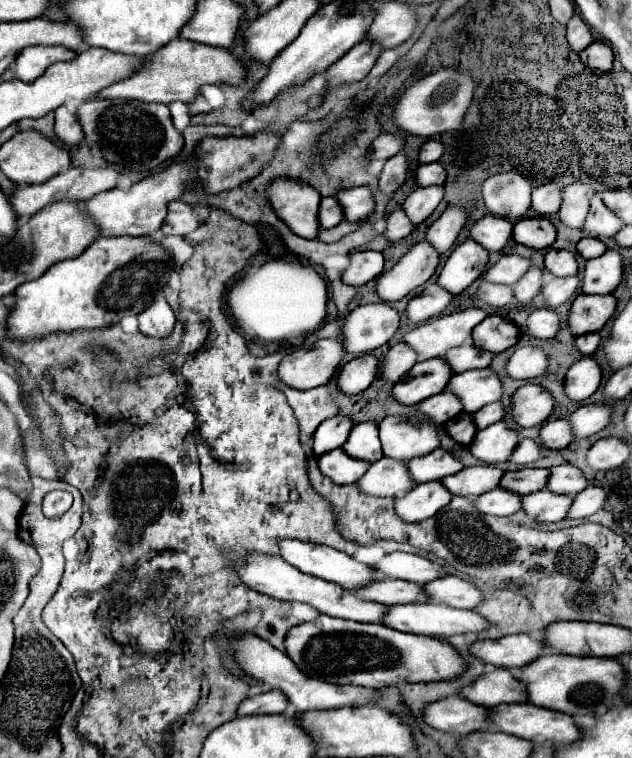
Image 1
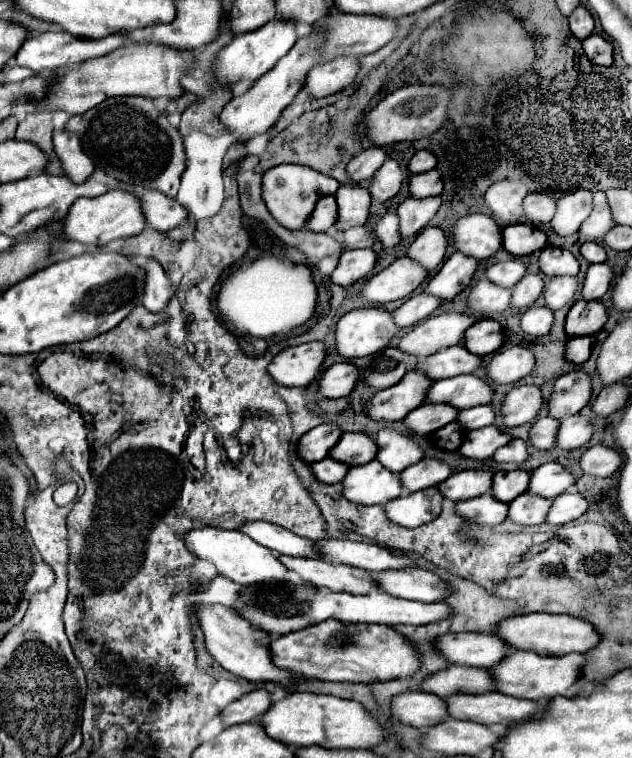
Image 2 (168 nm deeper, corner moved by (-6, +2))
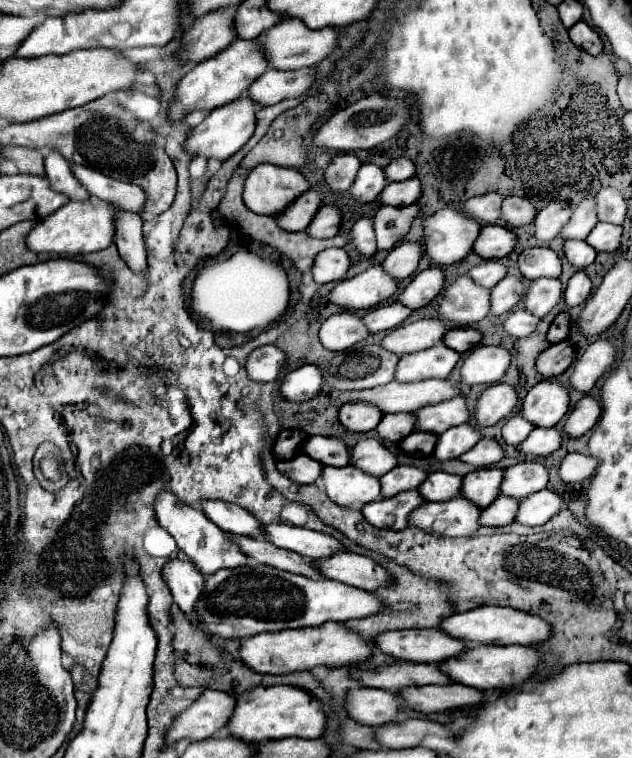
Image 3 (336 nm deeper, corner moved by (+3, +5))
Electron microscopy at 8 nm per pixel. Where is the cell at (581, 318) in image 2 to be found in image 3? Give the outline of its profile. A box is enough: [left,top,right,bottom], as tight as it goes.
[548,312,570,344]

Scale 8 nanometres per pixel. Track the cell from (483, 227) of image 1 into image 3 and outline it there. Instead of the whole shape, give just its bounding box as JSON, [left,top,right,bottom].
[424,210,482,266]

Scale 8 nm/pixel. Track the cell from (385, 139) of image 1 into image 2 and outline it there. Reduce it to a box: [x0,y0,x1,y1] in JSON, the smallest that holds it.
[347,147,385,183]

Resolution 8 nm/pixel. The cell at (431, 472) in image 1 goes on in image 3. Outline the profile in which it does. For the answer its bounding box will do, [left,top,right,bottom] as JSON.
[380,466,428,498]

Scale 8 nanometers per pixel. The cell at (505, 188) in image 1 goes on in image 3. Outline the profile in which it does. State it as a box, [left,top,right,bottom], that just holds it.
[466,192,504,226]

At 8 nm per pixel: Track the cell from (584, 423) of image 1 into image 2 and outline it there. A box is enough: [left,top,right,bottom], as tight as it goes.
[555,415,593,451]

